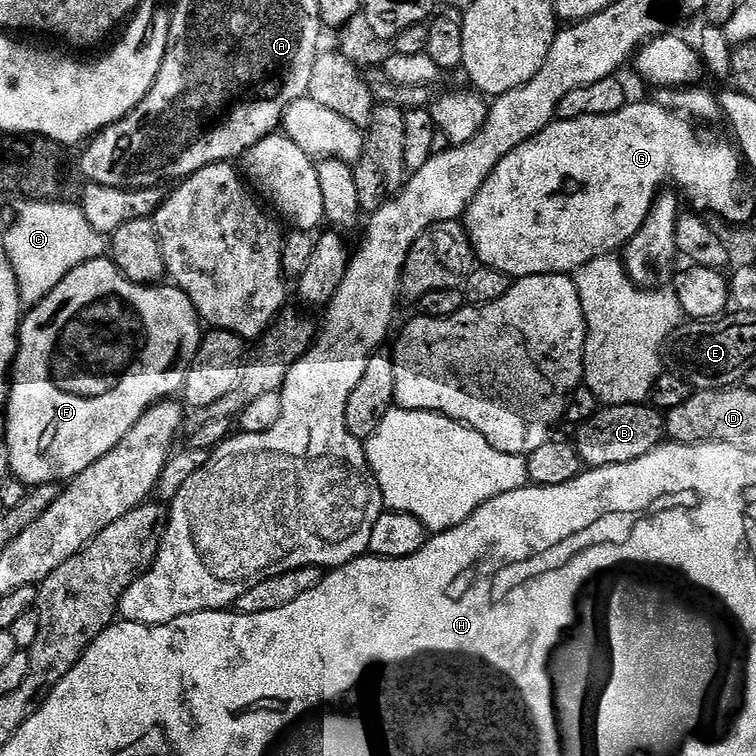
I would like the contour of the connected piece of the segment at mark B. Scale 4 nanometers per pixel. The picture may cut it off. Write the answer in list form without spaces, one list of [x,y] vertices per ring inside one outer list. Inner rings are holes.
[[[614,404],[601,407],[586,422],[582,422],[576,429],[574,443],[580,461],[588,468],[605,468],[618,466],[626,462],[634,462],[642,458],[642,454],[650,454],[666,440],[666,420],[657,409],[642,404]]]

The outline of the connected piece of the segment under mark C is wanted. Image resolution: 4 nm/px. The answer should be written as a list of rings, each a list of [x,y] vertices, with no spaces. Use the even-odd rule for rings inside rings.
[[[28,198],[16,209],[16,220],[6,228],[2,246],[8,255],[14,278],[18,282],[20,303],[31,310],[46,298],[78,266],[105,255],[106,240],[98,230],[84,223],[84,212],[79,203],[56,204],[55,199]]]

